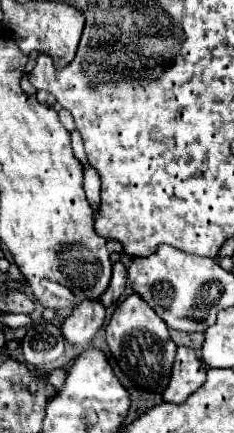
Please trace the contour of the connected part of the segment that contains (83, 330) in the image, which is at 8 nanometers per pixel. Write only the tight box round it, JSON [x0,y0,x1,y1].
[62,299,104,347]

